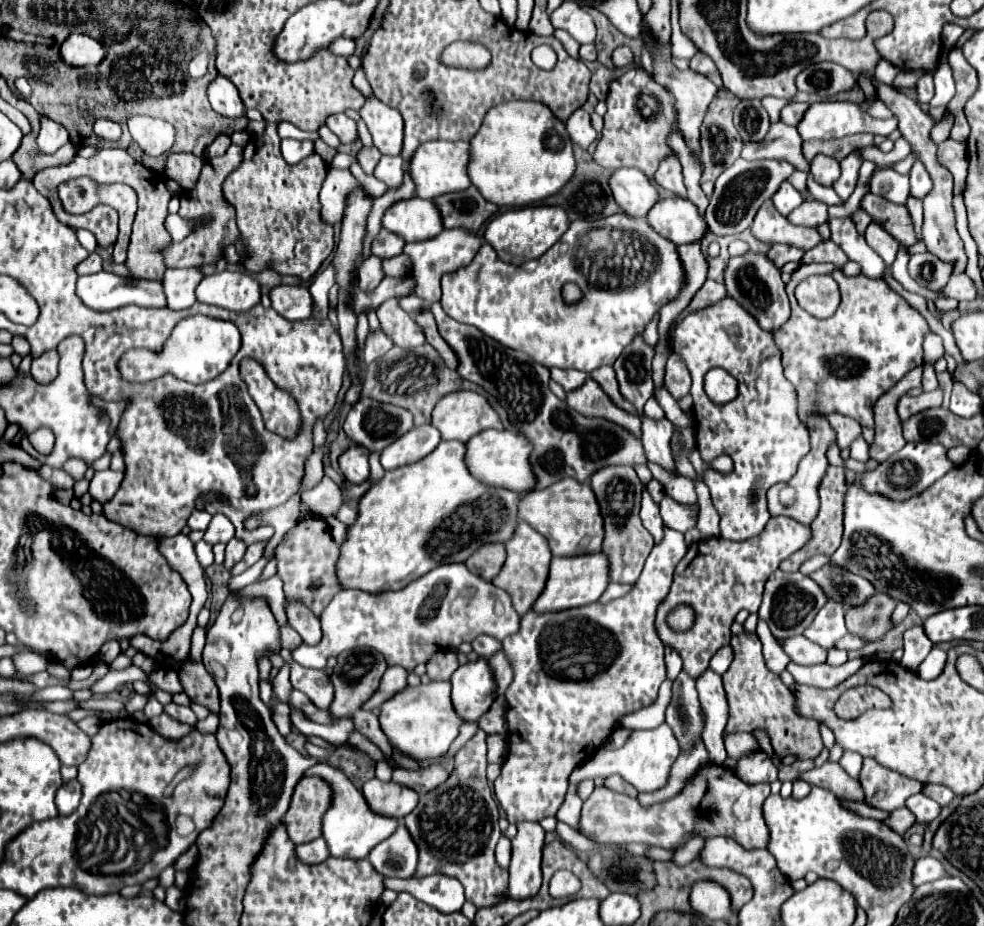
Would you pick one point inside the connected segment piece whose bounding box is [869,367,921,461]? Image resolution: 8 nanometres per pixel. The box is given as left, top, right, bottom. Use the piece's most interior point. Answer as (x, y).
(888, 438)

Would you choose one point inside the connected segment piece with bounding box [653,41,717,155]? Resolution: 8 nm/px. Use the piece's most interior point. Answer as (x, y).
(693, 93)

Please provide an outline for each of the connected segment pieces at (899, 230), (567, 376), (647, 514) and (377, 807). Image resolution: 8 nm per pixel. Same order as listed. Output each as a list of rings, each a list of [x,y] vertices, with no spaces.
[[[865,195],[861,199],[861,209],[877,223],[881,223],[885,227],[885,231],[895,237],[899,243],[903,243],[905,247],[915,245],[915,231],[913,231],[913,221],[909,217],[907,207],[903,205],[895,205],[883,197],[877,195]]]
[[[553,367],[551,379],[557,381],[565,389],[565,393],[569,393],[569,391],[579,389],[587,381],[587,373],[583,373],[583,371],[561,371],[561,369]]]
[[[643,489],[643,501],[641,501],[641,521],[643,525],[649,529],[649,533],[657,539],[661,539],[661,531],[663,531],[663,521],[659,515],[659,505],[651,499],[649,491]]]
[[[379,779],[367,781],[363,785],[363,795],[365,795],[371,811],[375,811],[377,815],[383,815],[383,817],[397,819],[397,821],[403,821],[403,817],[409,815],[419,801],[419,795],[413,789],[401,787],[393,781],[383,783]]]

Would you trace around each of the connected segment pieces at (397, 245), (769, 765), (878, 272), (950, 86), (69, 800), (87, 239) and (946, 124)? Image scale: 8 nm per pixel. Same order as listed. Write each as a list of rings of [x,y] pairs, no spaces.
[[[379,231],[377,237],[371,243],[371,253],[385,259],[385,257],[395,257],[401,253],[401,247],[405,245],[405,241],[399,235],[393,235],[391,231]]]
[[[761,749],[741,755],[737,759],[735,773],[741,775],[741,779],[745,779],[745,783],[763,783],[763,781],[773,783],[777,779],[777,767],[775,767],[773,759]]]
[[[850,217],[833,218],[828,221],[831,241],[837,243],[849,255],[849,259],[857,261],[865,275],[883,277],[885,263],[881,263],[881,259],[869,249],[864,236],[857,232],[854,222],[848,218]]]
[[[947,53],[941,57],[941,67],[935,77],[935,97],[929,101],[931,107],[945,107],[955,95],[955,81],[951,75],[951,67],[947,65]]]
[[[67,781],[59,787],[57,795],[55,795],[55,805],[59,815],[71,815],[81,799],[81,785],[77,781]]]
[[[75,229],[75,235],[77,235],[77,241],[79,241],[89,253],[95,251],[97,241],[95,241],[95,237],[93,237],[91,231],[87,231],[87,229]]]
[[[947,113],[947,119],[943,123],[939,123],[937,127],[931,129],[931,141],[935,145],[939,145],[941,141],[945,141],[949,137],[949,131],[951,131],[951,125],[953,125],[953,115]]]

